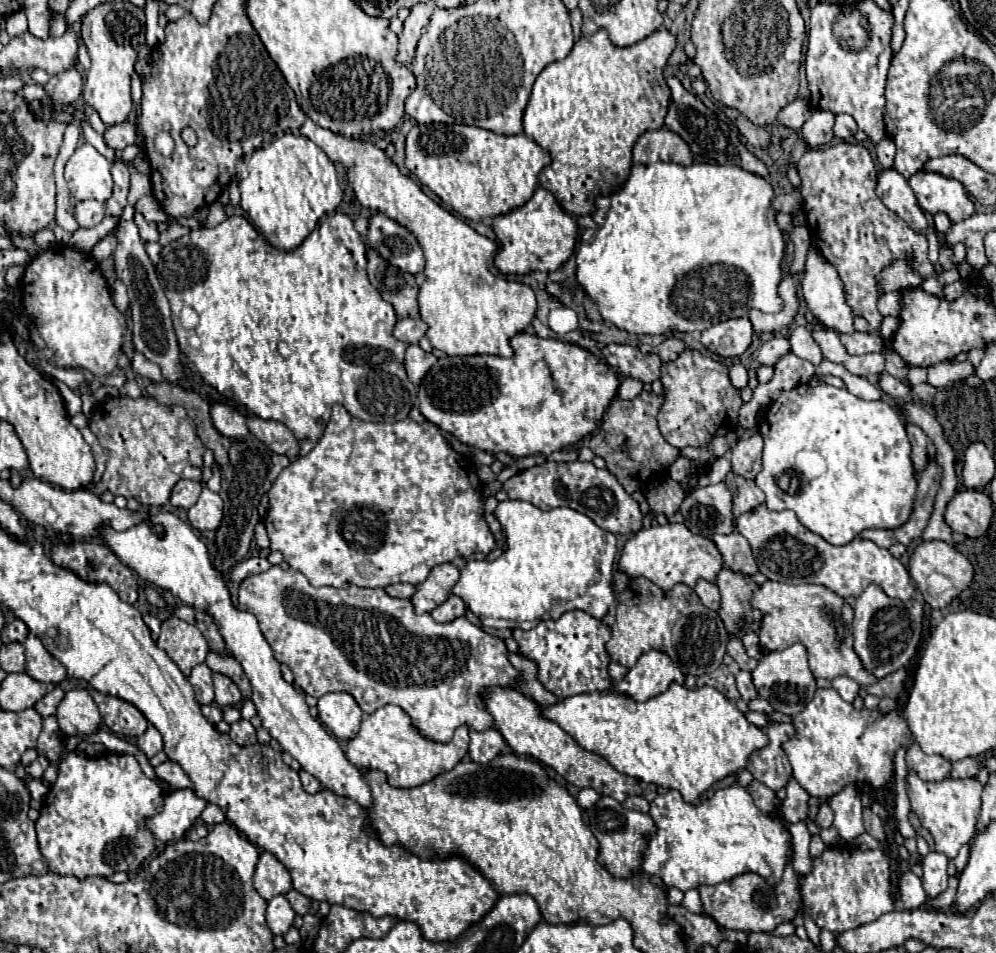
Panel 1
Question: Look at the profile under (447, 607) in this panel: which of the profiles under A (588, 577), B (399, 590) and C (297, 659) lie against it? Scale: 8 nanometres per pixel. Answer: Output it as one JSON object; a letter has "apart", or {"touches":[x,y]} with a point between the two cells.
{"A":{"touches":[461,598]},"B":"apart","C":{"touches":[444,622]}}

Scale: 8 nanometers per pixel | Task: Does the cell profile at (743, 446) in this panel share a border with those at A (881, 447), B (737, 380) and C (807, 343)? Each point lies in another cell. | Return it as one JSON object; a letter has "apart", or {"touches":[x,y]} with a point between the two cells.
{"A":{"touches":[761,454]},"B":"apart","C":"apart"}

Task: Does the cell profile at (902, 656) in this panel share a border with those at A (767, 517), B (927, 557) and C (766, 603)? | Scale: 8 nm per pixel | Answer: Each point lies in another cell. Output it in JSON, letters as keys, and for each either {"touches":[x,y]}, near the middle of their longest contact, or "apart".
{"A":{"touches":[884,592]},"B":{"touches":[924,603]},"C":{"touches":[860,657]}}

